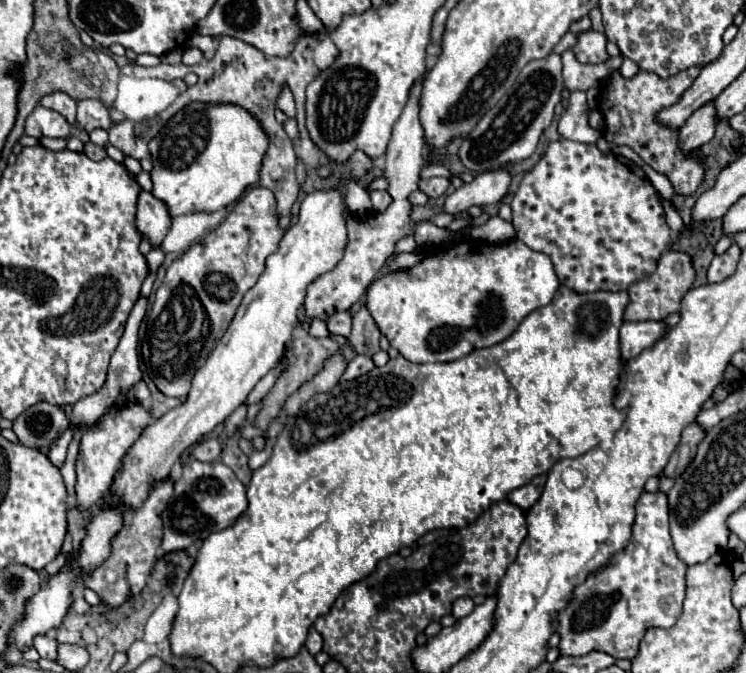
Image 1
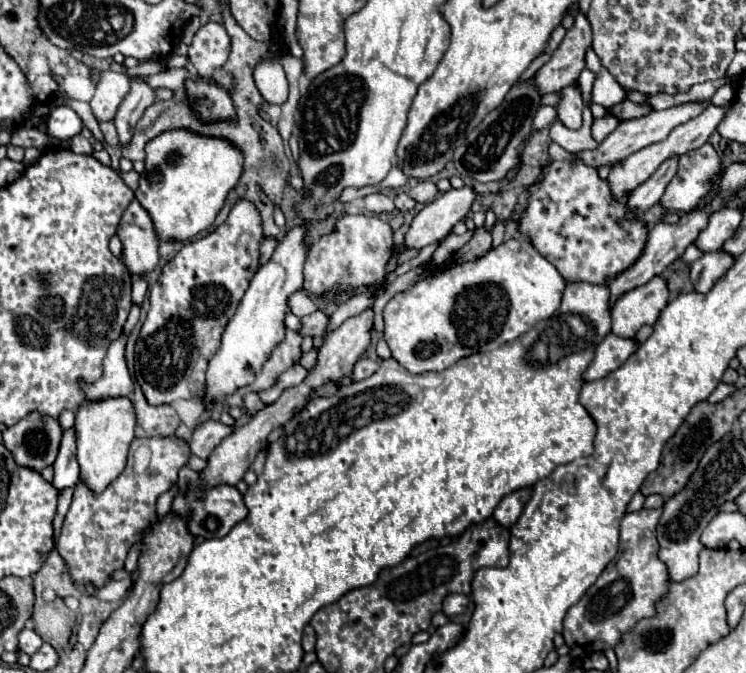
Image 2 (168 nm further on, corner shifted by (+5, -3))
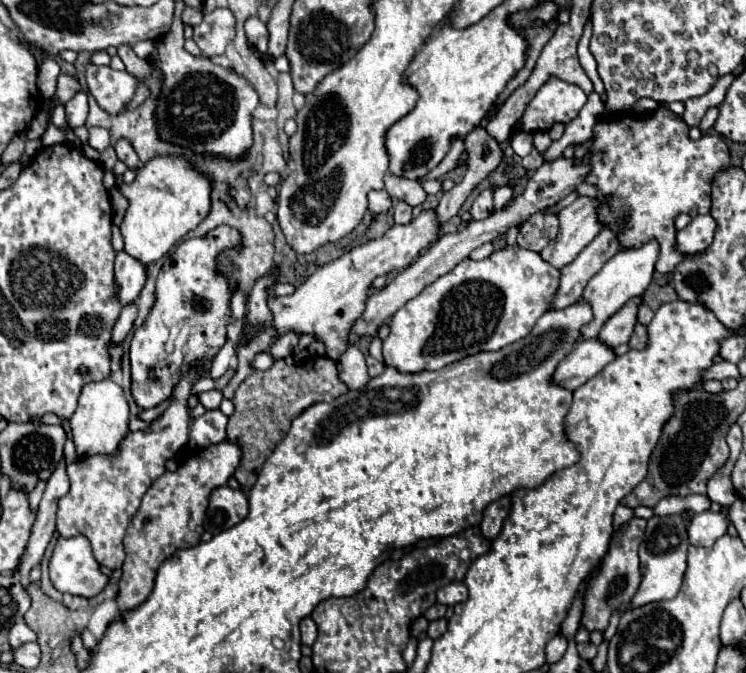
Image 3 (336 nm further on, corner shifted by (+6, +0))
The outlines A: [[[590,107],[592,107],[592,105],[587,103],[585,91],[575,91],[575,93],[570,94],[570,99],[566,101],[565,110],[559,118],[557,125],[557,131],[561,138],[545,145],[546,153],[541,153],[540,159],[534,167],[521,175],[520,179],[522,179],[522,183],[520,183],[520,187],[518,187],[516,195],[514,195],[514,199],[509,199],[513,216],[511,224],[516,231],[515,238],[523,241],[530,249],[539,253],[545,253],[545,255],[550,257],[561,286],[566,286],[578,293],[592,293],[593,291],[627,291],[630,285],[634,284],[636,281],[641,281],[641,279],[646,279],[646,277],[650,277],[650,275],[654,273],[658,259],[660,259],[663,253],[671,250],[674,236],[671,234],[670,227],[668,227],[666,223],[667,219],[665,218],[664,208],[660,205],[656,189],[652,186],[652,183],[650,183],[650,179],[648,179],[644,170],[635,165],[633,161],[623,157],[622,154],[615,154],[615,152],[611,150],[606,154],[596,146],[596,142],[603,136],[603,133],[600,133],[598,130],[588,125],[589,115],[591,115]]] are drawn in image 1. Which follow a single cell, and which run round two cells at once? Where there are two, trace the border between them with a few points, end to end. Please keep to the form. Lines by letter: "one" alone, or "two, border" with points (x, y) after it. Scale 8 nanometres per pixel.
A: two, border (561, 138), (578, 141), (595, 144)

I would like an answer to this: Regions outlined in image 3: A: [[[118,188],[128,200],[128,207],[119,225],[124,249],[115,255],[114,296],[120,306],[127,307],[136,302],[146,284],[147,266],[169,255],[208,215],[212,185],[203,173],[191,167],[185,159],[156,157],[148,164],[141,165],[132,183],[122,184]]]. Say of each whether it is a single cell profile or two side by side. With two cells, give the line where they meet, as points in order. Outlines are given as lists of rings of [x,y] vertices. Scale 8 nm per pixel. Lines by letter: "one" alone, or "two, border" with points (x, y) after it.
A: two, border (123, 250), (135, 258), (146, 266)

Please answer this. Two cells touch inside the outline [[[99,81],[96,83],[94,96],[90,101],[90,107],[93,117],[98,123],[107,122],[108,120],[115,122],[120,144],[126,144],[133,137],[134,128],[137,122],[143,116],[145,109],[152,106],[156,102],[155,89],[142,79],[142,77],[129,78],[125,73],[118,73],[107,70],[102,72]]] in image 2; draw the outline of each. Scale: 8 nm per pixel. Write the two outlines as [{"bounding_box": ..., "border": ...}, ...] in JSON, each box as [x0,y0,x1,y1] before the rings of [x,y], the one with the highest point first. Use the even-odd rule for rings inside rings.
[{"bounding_box":[90,70,130,123],"border":[[[107,70],[102,72],[90,101],[93,117],[98,123],[114,120],[119,103],[127,95],[130,78],[124,73]]]},{"bounding_box":[114,77,156,144],"border":[[[133,77],[130,79],[130,88],[127,95],[119,103],[114,120],[120,144],[126,144],[133,137],[134,128],[143,116],[145,109],[156,102],[155,89],[142,79]]]}]

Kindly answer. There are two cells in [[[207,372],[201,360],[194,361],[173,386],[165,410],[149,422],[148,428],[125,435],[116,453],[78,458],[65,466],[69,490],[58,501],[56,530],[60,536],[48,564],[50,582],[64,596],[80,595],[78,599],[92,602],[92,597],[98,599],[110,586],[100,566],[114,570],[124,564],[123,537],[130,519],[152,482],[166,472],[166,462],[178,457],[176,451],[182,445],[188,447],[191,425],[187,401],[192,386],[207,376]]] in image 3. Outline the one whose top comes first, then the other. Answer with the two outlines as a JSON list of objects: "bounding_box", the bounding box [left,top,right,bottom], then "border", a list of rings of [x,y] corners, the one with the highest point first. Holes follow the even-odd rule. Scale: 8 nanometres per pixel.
[{"bounding_box":[56,360,207,570],"border":[[[201,360],[194,361],[190,369],[180,375],[177,385],[169,394],[169,404],[158,417],[149,422],[148,428],[129,432],[120,441],[114,454],[97,454],[78,458],[65,466],[69,490],[58,501],[56,530],[62,537],[86,535],[96,561],[111,570],[124,564],[123,537],[130,519],[140,507],[141,499],[152,482],[166,472],[166,462],[176,458],[176,451],[188,447],[191,429],[187,401],[192,386],[207,376]]]},{"bounding_box":[49,534,110,602],"border":[[[80,534],[68,538],[59,536],[49,559],[49,579],[54,588],[64,596],[68,596],[68,593],[80,595],[78,599],[92,602],[92,597],[98,599],[104,589],[110,586],[108,576],[100,571],[100,566],[94,557],[90,540],[86,535]]]}]

